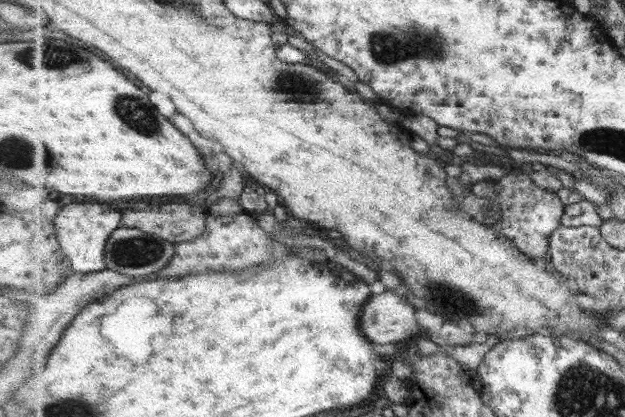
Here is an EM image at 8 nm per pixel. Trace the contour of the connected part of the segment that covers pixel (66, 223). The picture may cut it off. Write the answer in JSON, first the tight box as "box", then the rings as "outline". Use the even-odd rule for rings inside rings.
{"box":[52,199,122,274],"outline":[[[75,199],[69,200],[69,202],[73,202],[73,204],[67,204],[63,208],[59,208],[59,204],[57,204],[53,208],[55,212],[52,212],[52,217],[59,242],[65,256],[68,256],[71,261],[73,272],[87,274],[107,269],[107,241],[122,226],[122,212],[110,204],[81,202]]]}

